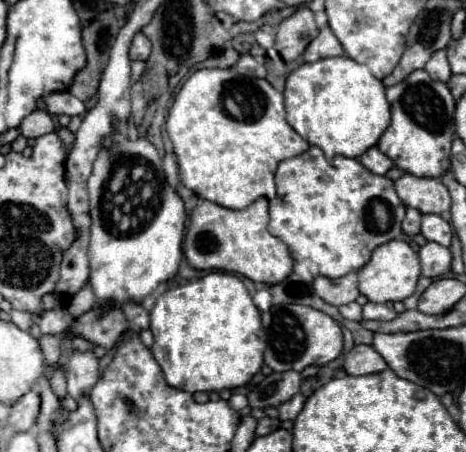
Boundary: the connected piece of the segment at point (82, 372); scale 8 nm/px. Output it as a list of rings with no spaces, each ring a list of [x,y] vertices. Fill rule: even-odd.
[[[91,351],[71,353],[67,361],[67,393],[79,401],[99,379],[99,363]]]

